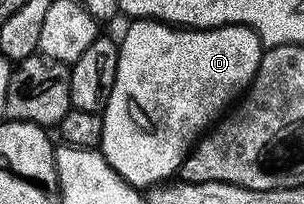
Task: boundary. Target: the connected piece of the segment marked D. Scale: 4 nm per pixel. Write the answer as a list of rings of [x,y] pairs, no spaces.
[[[136,20],[131,25],[132,27],[125,32],[124,39],[121,37],[118,42],[116,79],[114,80],[114,88],[110,92],[110,100],[104,105],[102,111],[104,127],[102,128],[102,140],[98,149],[103,154],[104,159],[112,165],[114,172],[118,172],[120,178],[125,178],[128,183],[137,188],[155,188],[167,183],[179,171],[188,151],[196,145],[201,135],[221,117],[222,111],[229,105],[227,102],[232,97],[235,99],[237,96],[243,95],[251,86],[252,77],[258,72],[262,43],[260,37],[249,26],[213,26],[210,30],[193,30],[155,20]]]

